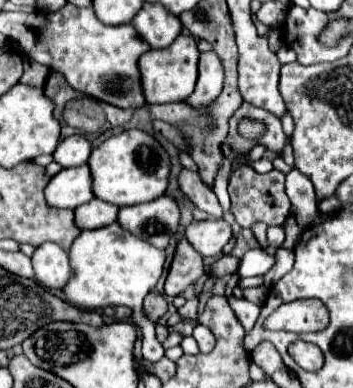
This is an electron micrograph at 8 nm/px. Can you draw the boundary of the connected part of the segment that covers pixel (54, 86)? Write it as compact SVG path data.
M56 70L50 72L50 76L48 76L46 84L44 84L44 92L48 94L48 98L54 100L54 104L56 104L54 114L56 114L56 118L60 118L60 122L62 122L62 112L64 112L66 102L74 100L74 98L80 98L80 92L70 88L68 82L64 80L64 76L60 72L56 72Z

